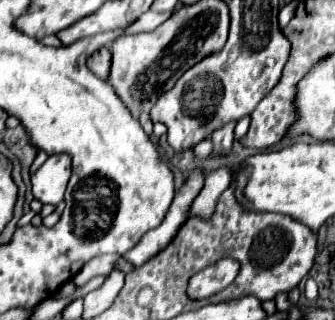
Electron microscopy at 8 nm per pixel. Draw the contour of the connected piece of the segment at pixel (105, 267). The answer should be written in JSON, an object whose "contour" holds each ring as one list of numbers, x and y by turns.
{"contour":[[95,257,91,259,80,272,72,279,74,285,80,287,87,283,95,276,108,275,113,270,113,264,110,258,106,257]]}

